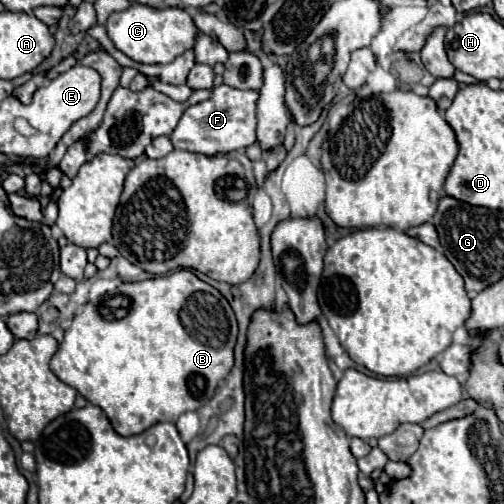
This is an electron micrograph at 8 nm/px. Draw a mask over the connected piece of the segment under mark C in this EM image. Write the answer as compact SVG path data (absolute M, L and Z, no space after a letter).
M131 4L123 12L113 12L107 18L107 36L117 50L127 54L137 64L169 64L195 44L197 28L193 18L181 8L151 8L147 4Z

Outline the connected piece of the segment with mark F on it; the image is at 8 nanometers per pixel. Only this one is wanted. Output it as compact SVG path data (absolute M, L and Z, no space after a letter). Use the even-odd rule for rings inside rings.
M217 86L213 88L213 94L209 100L189 106L177 128L171 134L171 142L175 148L197 152L197 154L225 154L239 148L247 148L253 144L255 138L255 126L257 126L257 90L237 90L231 86Z

